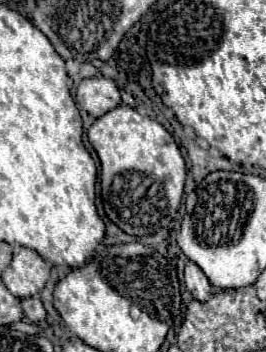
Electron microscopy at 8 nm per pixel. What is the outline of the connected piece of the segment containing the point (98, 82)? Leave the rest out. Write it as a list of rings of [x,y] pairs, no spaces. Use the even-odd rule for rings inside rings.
[[[88,77],[82,79],[82,83],[78,85],[76,103],[90,117],[102,117],[104,113],[120,105],[120,91],[108,77]]]

